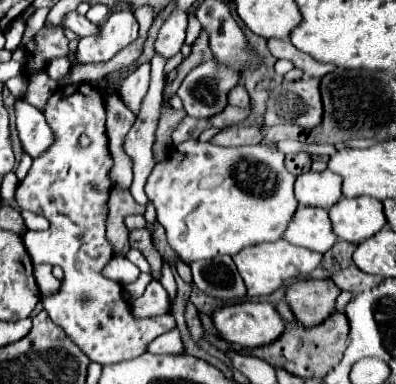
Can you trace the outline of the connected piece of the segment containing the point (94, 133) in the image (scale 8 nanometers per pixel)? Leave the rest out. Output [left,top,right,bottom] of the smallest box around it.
[16,82,176,366]

